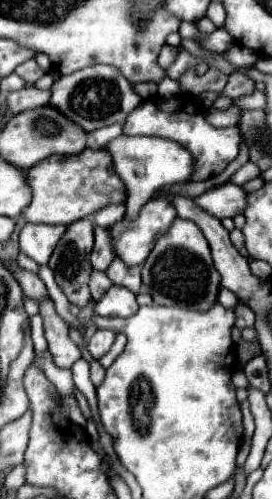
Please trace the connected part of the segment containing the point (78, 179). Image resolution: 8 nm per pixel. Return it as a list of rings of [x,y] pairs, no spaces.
[[[85,148],[73,156],[51,156],[27,170],[27,184],[31,188],[31,202],[23,210],[25,222],[43,224],[71,224],[75,220],[91,216],[95,210],[109,202],[121,202],[127,198],[125,184],[113,172],[111,156],[105,150]]]

